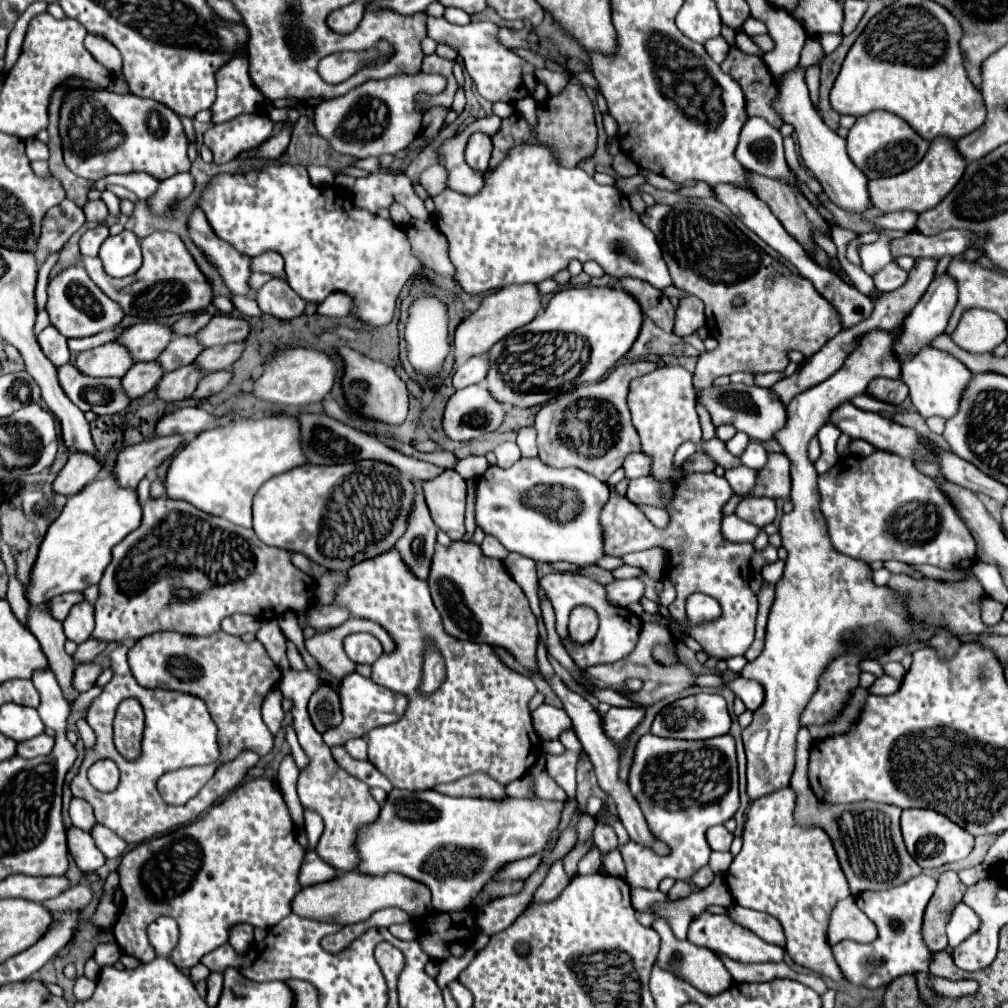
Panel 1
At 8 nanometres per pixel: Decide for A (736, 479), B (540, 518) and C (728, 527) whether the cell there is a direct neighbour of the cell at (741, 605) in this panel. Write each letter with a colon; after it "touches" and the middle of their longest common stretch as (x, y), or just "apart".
A: touches (729, 484)
B: touches (603, 507)
C: touches (727, 539)

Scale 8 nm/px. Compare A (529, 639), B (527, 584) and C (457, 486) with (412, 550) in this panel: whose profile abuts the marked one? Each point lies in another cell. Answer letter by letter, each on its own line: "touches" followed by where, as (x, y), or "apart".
A: touches (430, 561)
B: apart
C: touches (428, 506)

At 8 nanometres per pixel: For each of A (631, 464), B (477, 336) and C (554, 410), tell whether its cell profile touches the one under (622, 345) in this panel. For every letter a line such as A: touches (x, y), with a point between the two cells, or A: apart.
A: apart
B: touches (530, 320)
C: touches (603, 377)

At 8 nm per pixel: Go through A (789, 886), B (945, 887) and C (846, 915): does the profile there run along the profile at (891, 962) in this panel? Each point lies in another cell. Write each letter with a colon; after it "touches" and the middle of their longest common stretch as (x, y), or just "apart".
A: touches (838, 964)
B: touches (923, 917)
C: touches (869, 918)

